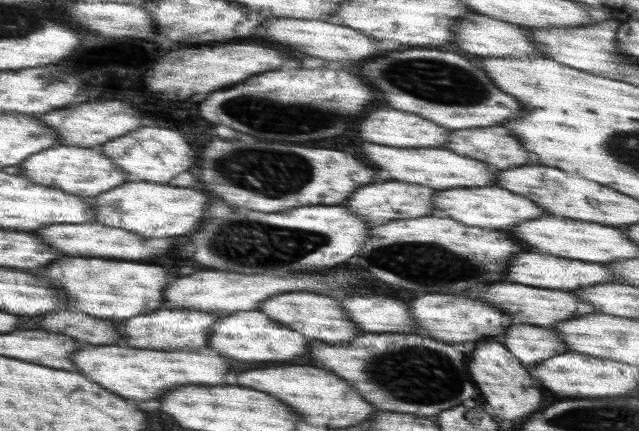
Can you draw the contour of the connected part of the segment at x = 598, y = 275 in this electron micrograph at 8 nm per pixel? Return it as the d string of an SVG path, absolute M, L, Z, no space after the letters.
M529 252L529 254L519 256L519 260L515 260L515 268L511 268L511 282L539 286L539 288L575 290L575 288L585 288L585 286L595 286L595 284L617 282L617 278L605 264L589 264L583 260L567 260L567 258L557 258L551 254Z

